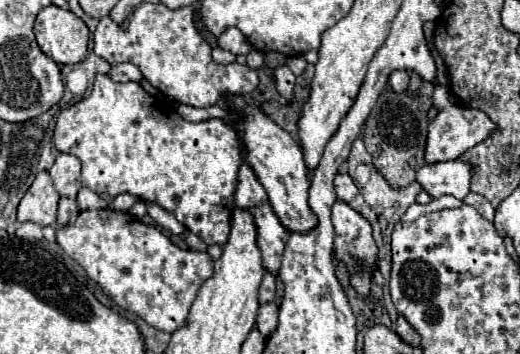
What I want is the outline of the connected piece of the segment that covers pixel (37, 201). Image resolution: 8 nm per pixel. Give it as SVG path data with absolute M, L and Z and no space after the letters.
M41 170L19 202L17 220L19 222L37 222L39 226L51 226L57 222L57 204L59 192L55 190L49 172Z

